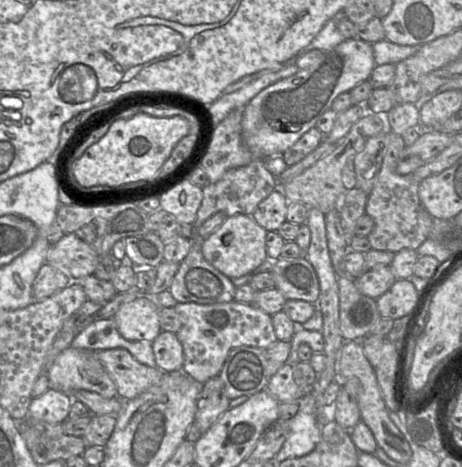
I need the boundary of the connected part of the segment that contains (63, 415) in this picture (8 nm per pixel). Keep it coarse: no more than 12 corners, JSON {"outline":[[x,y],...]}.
{"outline":[[50,387],[32,399],[28,418],[62,424],[69,418],[69,393]]}

